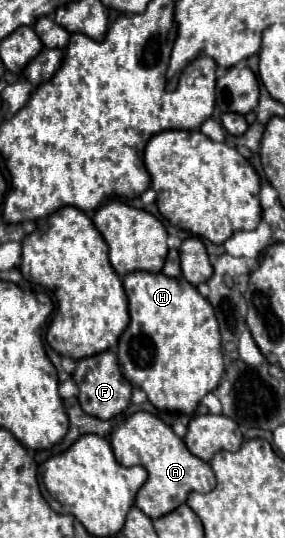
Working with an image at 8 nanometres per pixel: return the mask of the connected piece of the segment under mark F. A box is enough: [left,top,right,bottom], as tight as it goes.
[72,351,132,417]

